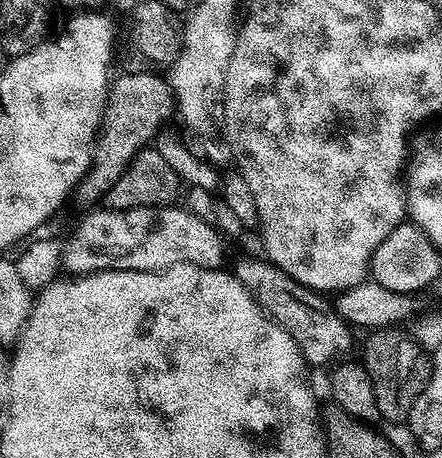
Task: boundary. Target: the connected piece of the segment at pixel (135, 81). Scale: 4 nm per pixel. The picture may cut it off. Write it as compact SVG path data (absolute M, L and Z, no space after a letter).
M130 72L121 74L121 77L112 81L109 94L105 102L105 113L101 116L101 127L97 133L97 139L93 145L93 162L85 172L75 189L75 200L85 207L85 210L92 209L104 201L105 195L123 178L123 174L128 170L129 164L145 148L150 147L156 141L158 133L166 127L169 115L174 115L175 97L173 89L170 88L168 79L164 75L152 72Z

